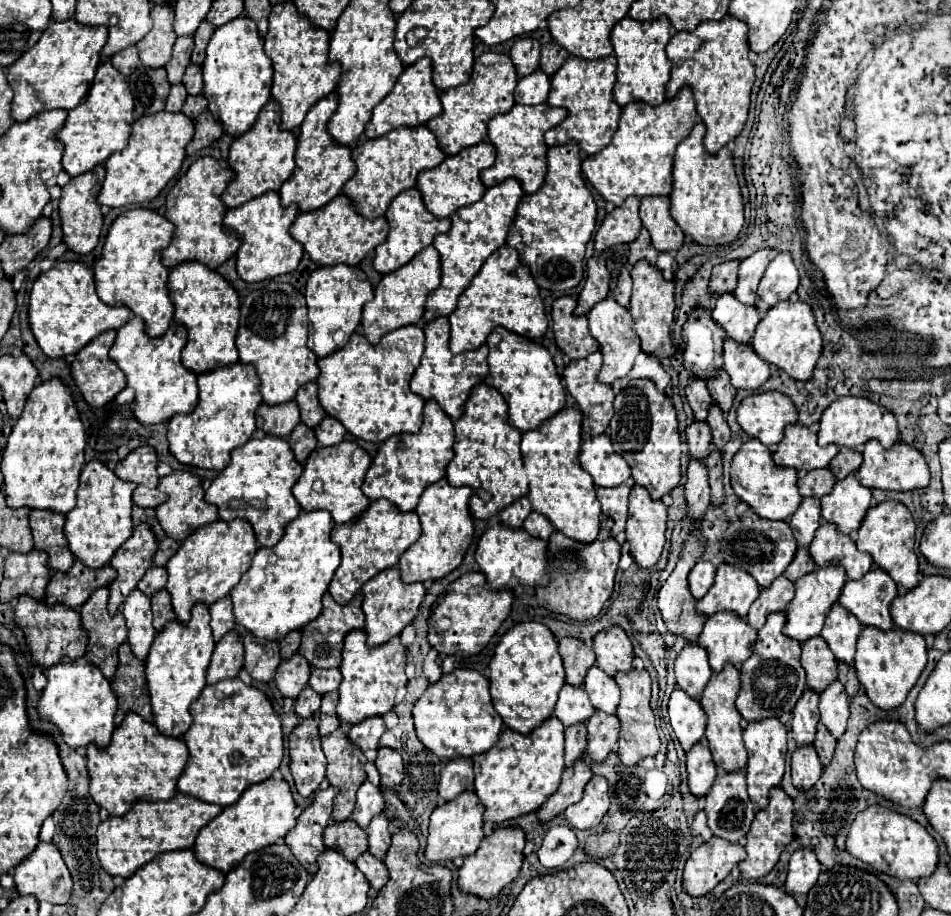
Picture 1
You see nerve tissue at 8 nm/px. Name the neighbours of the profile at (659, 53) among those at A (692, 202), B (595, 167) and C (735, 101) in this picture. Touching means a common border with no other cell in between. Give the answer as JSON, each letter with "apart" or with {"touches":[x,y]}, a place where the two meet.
{"A":"apart","B":{"touches":[644,103]},"C":{"touches":[670,65]}}

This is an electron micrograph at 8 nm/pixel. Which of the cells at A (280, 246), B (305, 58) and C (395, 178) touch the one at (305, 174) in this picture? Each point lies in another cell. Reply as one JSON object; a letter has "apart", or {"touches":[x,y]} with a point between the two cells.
{"A":{"touches":[288,205]},"B":{"touches":[311,107]},"C":{"touches":[355,169]}}

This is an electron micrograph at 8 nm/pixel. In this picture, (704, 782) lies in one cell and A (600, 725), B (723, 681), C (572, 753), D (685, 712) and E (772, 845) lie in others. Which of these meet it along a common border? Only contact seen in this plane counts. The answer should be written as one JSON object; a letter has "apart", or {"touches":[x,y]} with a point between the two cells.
{"A":"apart","B":{"touches":[711,757]},"C":"apart","D":{"touches":[694,746]},"E":"apart"}

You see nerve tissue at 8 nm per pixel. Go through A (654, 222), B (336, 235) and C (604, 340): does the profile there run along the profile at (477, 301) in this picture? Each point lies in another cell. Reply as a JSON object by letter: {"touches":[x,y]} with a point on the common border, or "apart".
{"A":"apart","B":"apart","C":"apart"}

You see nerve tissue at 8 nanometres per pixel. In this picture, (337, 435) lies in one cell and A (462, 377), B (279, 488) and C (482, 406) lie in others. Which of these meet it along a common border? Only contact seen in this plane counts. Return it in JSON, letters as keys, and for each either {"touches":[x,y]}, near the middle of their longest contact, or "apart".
{"A":"apart","B":"apart","C":"apart"}

